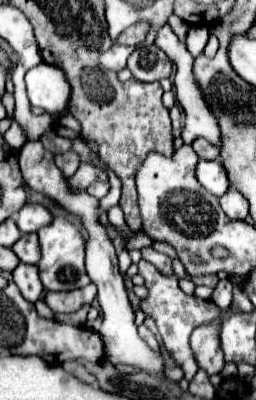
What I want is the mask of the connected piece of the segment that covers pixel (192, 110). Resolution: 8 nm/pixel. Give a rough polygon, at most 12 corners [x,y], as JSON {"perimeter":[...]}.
{"perimeter":[[168,25],[156,45],[176,65],[174,87],[186,121],[182,139],[222,147],[220,125],[194,77],[194,57]]}

